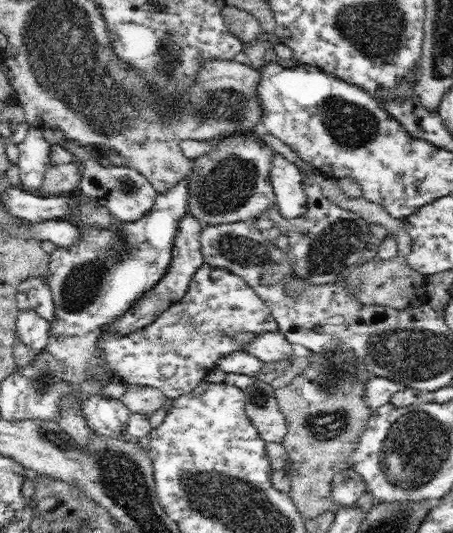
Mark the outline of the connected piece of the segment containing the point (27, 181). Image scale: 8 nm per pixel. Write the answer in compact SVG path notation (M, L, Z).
M30 126L24 141L19 143L19 176L21 188L31 192L42 189L45 171L52 166L50 143L42 136L43 128Z

